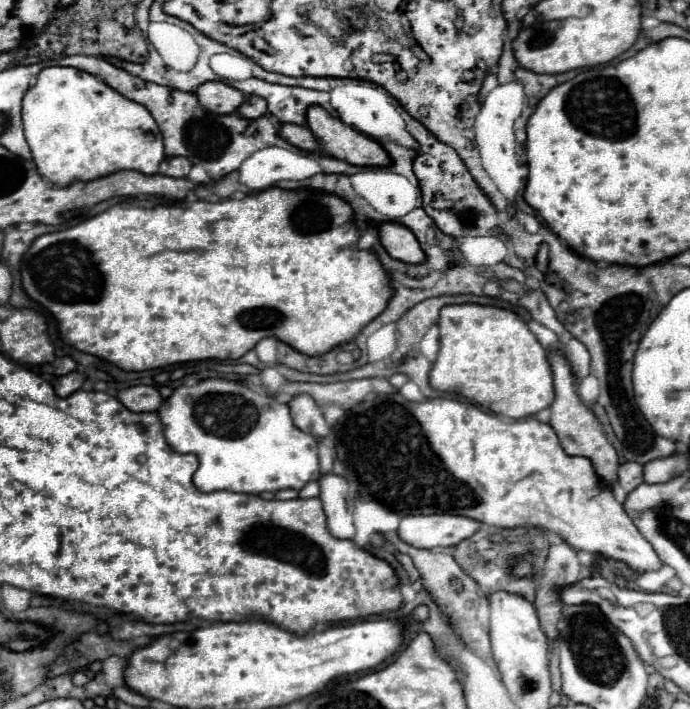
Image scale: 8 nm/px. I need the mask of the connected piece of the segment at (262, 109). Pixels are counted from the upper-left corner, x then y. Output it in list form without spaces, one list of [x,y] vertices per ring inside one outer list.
[[[250,95],[246,97],[246,101],[236,109],[236,113],[244,119],[258,119],[266,113],[266,101],[262,97],[256,97],[256,95]]]

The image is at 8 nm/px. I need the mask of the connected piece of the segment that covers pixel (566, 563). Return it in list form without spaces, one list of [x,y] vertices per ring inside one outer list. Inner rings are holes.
[[[566,543],[550,545],[548,559],[544,569],[538,575],[538,593],[536,593],[536,611],[548,639],[558,637],[558,619],[562,611],[562,603],[558,593],[562,587],[576,583],[580,579],[580,561],[578,553]]]

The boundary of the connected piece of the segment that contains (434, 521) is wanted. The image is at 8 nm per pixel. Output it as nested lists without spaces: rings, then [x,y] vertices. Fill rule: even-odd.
[[[408,515],[398,525],[398,537],[418,549],[452,547],[480,529],[480,523],[462,515]]]

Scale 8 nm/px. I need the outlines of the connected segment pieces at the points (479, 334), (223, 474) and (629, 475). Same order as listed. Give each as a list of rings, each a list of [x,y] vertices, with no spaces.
[[[446,305],[440,311],[440,351],[438,359],[430,371],[430,385],[438,391],[458,393],[482,407],[494,407],[496,415],[504,415],[510,419],[534,417],[538,411],[546,409],[554,401],[552,389],[552,369],[548,361],[548,351],[540,345],[536,335],[528,329],[526,321],[510,309],[500,309],[492,305]]]
[[[206,379],[192,387],[178,387],[158,409],[164,425],[166,441],[174,451],[192,453],[198,457],[198,469],[192,477],[196,489],[210,491],[234,491],[234,493],[264,493],[296,489],[300,491],[308,481],[320,479],[318,469],[318,441],[314,435],[306,435],[294,427],[288,405],[278,403],[272,397],[252,391],[250,387],[228,379]]]
[[[622,463],[620,471],[618,471],[618,483],[620,487],[630,493],[634,487],[638,487],[644,481],[644,473],[642,473],[642,465],[640,463]]]

